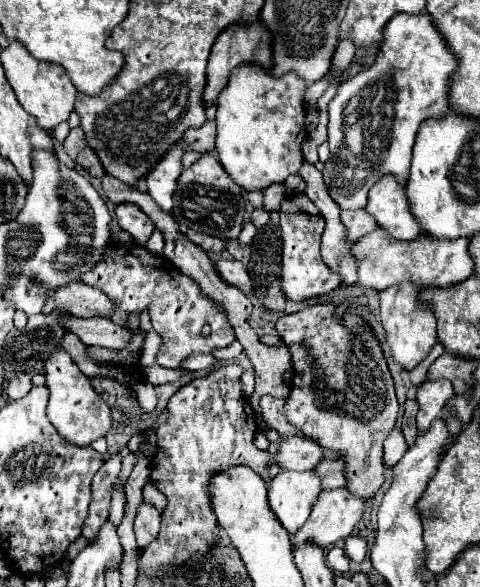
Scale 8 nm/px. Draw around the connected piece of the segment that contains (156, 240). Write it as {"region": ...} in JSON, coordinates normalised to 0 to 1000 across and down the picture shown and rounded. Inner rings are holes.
{"region":[[[323,388],[315,404],[304,414],[304,422],[313,431],[319,431],[319,434],[331,434],[338,433],[342,416],[342,404],[338,397]]]}

